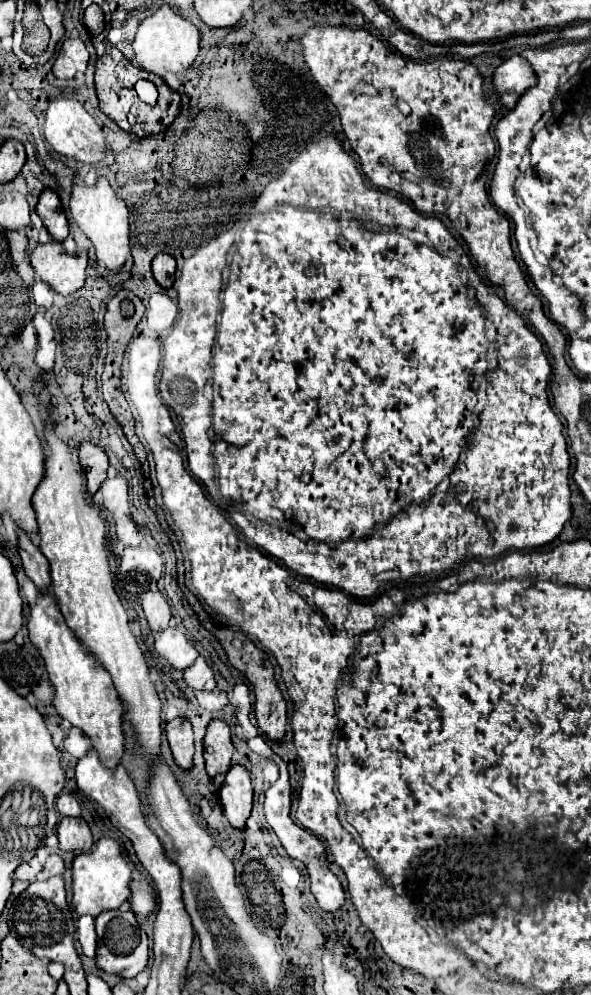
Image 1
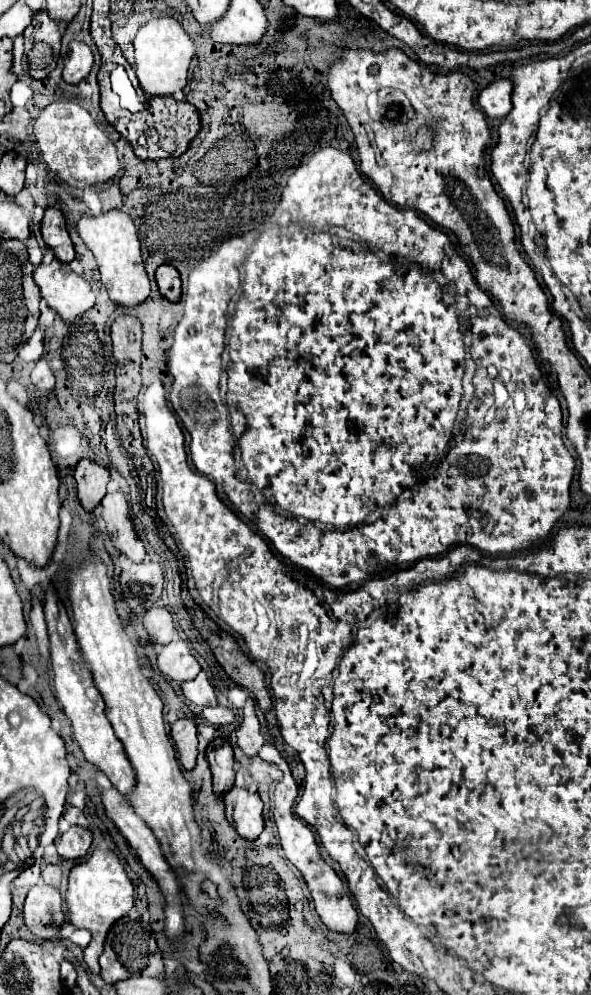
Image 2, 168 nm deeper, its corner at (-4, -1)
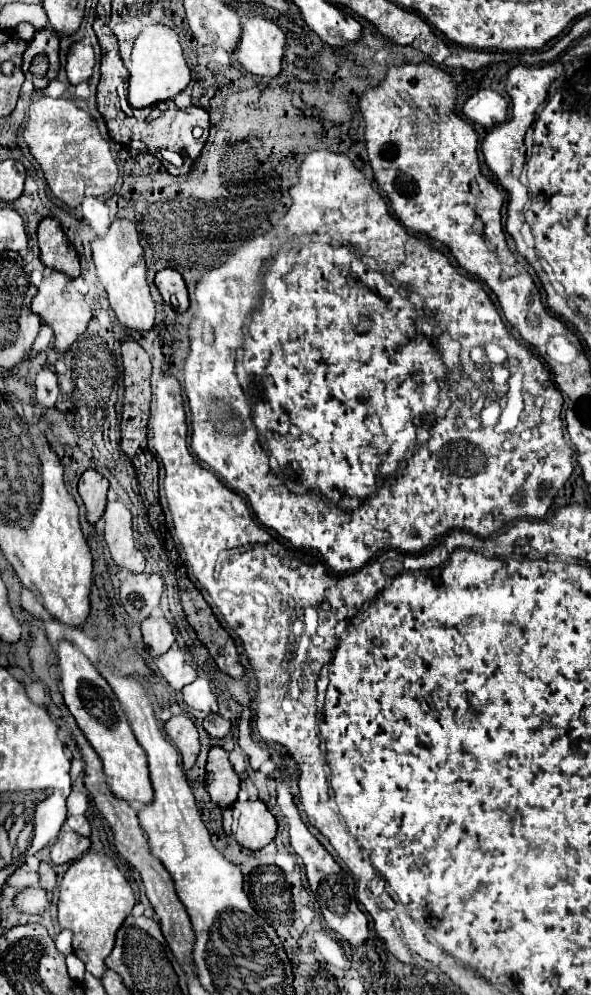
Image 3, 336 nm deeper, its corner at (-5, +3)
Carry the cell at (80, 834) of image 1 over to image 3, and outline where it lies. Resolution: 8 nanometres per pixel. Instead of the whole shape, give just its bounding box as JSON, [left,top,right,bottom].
[51,832,89,864]

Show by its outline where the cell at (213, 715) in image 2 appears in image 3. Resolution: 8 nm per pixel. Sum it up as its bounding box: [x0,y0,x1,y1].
[203,714,231,736]

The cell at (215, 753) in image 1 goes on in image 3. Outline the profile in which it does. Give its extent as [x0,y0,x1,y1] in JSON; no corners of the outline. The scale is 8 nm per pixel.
[207,746,239,806]

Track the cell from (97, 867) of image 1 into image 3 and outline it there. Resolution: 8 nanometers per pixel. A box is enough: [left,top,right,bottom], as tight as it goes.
[59,852,133,978]

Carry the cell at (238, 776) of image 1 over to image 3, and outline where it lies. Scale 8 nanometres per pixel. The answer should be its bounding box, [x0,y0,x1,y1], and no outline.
[223,800,277,850]

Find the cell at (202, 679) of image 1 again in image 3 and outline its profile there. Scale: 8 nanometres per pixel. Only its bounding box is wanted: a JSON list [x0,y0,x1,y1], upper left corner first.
[181,678,218,714]

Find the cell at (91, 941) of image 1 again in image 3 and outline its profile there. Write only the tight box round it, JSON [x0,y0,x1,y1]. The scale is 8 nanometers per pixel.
[55,930,73,956]

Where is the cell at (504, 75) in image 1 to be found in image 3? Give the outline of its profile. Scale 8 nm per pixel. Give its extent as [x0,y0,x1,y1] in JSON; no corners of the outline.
[463,88,509,126]

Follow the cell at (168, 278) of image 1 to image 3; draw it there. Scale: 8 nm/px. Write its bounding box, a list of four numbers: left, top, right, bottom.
[155,268,189,312]

